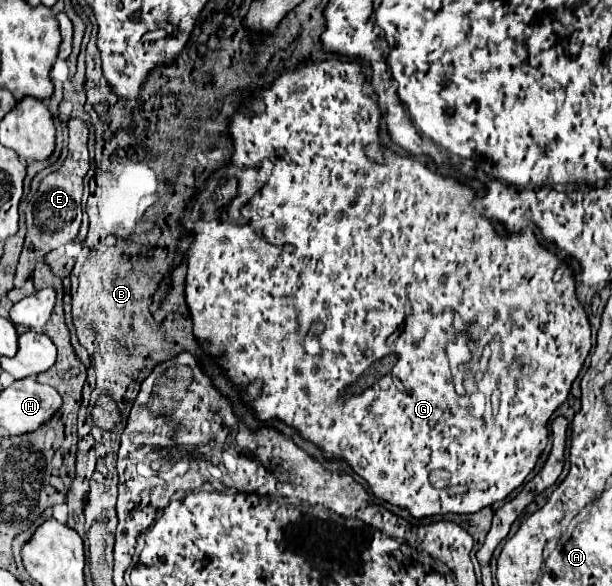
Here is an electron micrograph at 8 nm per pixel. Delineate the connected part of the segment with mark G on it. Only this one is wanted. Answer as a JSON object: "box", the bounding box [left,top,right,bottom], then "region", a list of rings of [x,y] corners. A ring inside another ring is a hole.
{"box":[172,59,592,519],"region":[[[338,59],[310,61],[298,67],[284,69],[272,81],[270,87],[258,91],[256,99],[246,101],[238,109],[238,113],[234,113],[228,119],[228,137],[234,143],[234,163],[258,167],[264,159],[270,159],[274,163],[270,183],[262,189],[262,193],[256,199],[252,199],[252,215],[248,217],[250,225],[230,223],[226,219],[226,213],[222,211],[222,207],[230,205],[238,195],[236,179],[226,179],[222,185],[218,185],[216,207],[220,211],[220,217],[212,221],[184,219],[182,225],[188,235],[180,237],[172,265],[174,267],[182,265],[184,257],[188,261],[184,293],[186,293],[186,305],[190,311],[190,317],[192,317],[192,333],[196,341],[200,343],[200,347],[218,363],[220,373],[234,385],[248,385],[256,379],[262,381],[260,397],[254,401],[248,401],[246,405],[248,409],[254,411],[254,415],[260,421],[278,419],[286,423],[288,427],[296,429],[296,433],[302,439],[310,441],[322,451],[324,459],[346,461],[350,469],[370,485],[372,493],[378,499],[394,507],[406,509],[414,519],[446,515],[446,513],[468,515],[496,501],[504,501],[516,487],[524,483],[524,479],[536,467],[536,461],[548,443],[548,429],[546,429],[548,419],[568,399],[570,387],[574,379],[578,377],[584,365],[584,359],[590,353],[592,329],[590,329],[586,309],[580,305],[580,301],[576,301],[574,289],[568,293],[568,289],[552,281],[552,275],[556,267],[560,265],[560,259],[556,257],[556,253],[550,253],[550,249],[544,249],[536,241],[532,229],[526,229],[520,235],[498,235],[496,229],[490,225],[490,221],[476,207],[476,191],[466,185],[460,185],[458,181],[446,175],[436,173],[426,163],[412,161],[410,167],[378,165],[385,163],[385,148],[380,143],[376,143],[380,141],[378,131],[380,131],[382,113],[378,109],[378,103],[372,101],[362,91],[364,81],[366,81],[366,75],[360,63],[348,63],[348,61],[338,61]],[[456,315],[460,315],[460,319],[464,321],[472,321],[468,329],[468,333],[476,337],[476,341],[468,343],[472,353],[476,353],[476,357],[488,355],[488,367],[484,373],[480,373],[476,381],[476,389],[486,399],[484,411],[480,413],[480,417],[474,415],[470,395],[456,393],[448,355],[444,353],[444,343],[452,343],[456,339],[456,327],[454,327]],[[316,319],[326,323],[326,331],[322,333],[322,353],[312,357],[312,355],[306,355],[304,349],[298,347],[296,323],[300,327],[300,335],[306,335],[310,331],[312,321]],[[436,469],[446,469],[450,473],[450,481],[442,489],[432,487],[428,479],[430,473]]]}

